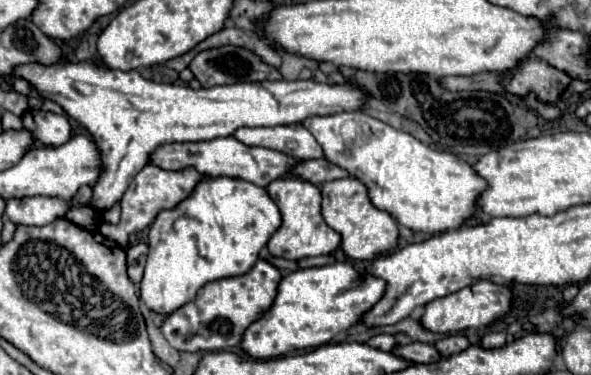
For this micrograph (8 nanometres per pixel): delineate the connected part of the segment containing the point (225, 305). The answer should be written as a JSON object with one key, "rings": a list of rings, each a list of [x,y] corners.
{"rings":[[[257,260],[247,274],[207,282],[191,302],[177,308],[163,320],[161,332],[165,340],[181,352],[211,352],[233,348],[239,344],[245,328],[265,310],[269,310],[275,300],[279,280],[281,274],[275,266],[271,266],[267,260]]]}

